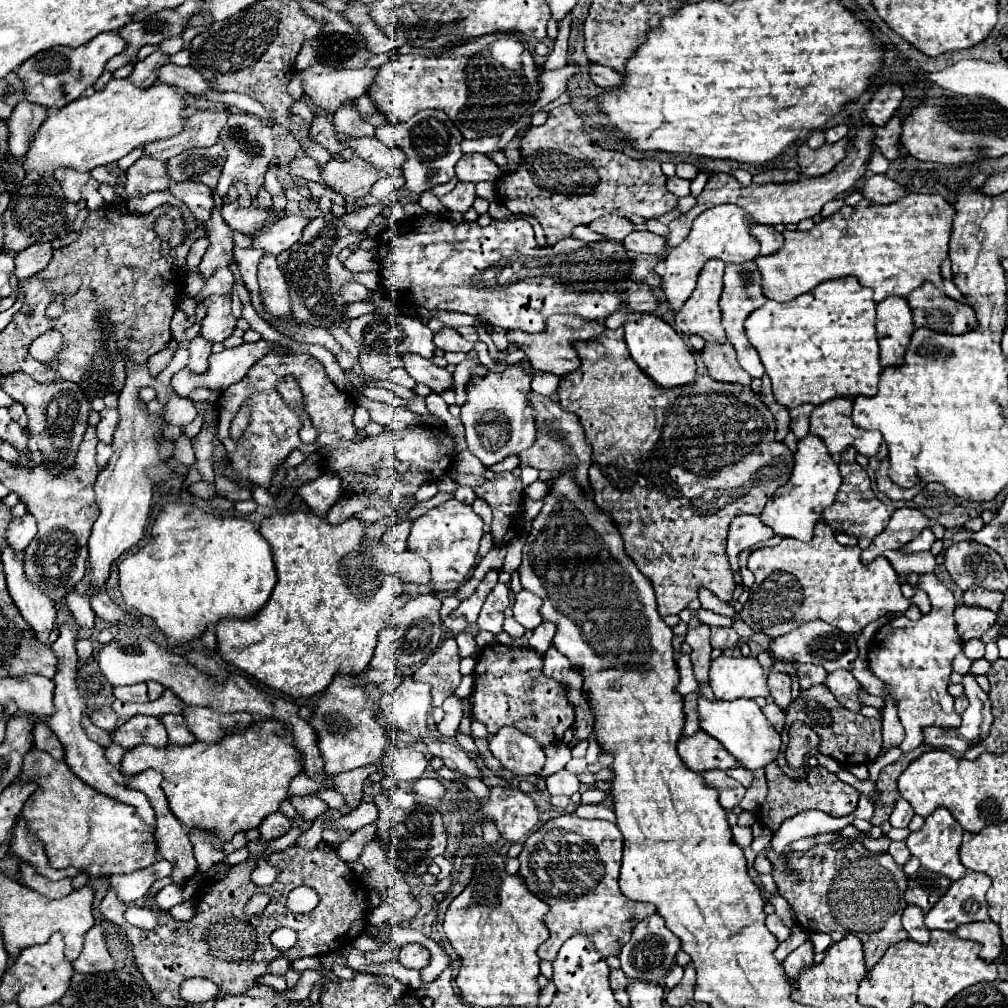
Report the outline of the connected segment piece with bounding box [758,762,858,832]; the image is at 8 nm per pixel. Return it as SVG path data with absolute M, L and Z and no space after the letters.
M772 762L770 766L766 766L766 782L768 782L768 796L766 796L766 802L762 804L758 820L772 832L776 832L784 820L788 820L804 810L816 808L816 810L822 810L822 812L838 818L838 816L852 814L858 806L858 790L840 782L832 772L828 772L822 766L816 770L810 770L806 780L794 782L778 768L776 762Z

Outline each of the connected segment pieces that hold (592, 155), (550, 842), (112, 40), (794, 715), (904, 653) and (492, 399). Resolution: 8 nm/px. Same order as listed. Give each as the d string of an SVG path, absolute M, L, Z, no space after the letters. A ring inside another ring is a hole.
M570 104L558 106L548 114L548 120L540 128L530 128L538 136L538 150L530 156L522 158L522 166L514 174L504 174L498 182L498 196L500 202L512 212L512 214L526 214L534 216L544 232L548 244L556 244L562 238L568 238L572 230L580 224L588 224L596 220L598 216L606 214L618 214L618 216L630 216L638 214L642 218L654 218L658 214L670 212L676 206L676 196L666 190L666 176L660 168L660 162L656 160L632 160L622 152L614 150L602 150L588 142L588 134L584 132L582 118L570 108Z
M562 814L548 820L542 828L524 840L518 856L520 876L528 890L550 906L544 924L550 938L540 946L540 960L554 962L560 946L574 934L588 936L602 956L618 956L630 940L632 928L654 914L654 906L626 902L618 880L624 838L616 824L604 820L582 820L574 814Z
M112 31L98 34L96 38L92 38L90 42L86 42L84 46L78 46L74 50L68 50L66 46L56 46L52 50L32 56L18 68L18 78L24 84L26 100L40 104L40 106L48 106L48 110L62 108L62 106L74 102L76 98L82 96L82 92L88 86L92 86L98 80L98 76L104 72L106 62L112 56L120 54L124 48L126 48L126 42L118 36L118 32Z
M816 684L808 690L802 690L800 696L790 704L790 708L786 710L786 726L790 726L796 720L808 724L820 736L820 754L838 760L842 768L872 762L882 750L882 722L846 710L824 684Z
M920 576L916 586L930 596L932 610L920 620L892 619L876 632L868 650L870 672L888 686L888 696L896 700L898 718L906 730L906 738L900 744L902 752L910 752L924 742L922 730L926 726L958 728L962 718L954 710L954 698L946 692L952 674L952 660L962 652L962 638L956 632L954 594L936 578Z
M512 366L502 374L488 372L486 378L468 384L468 404L462 406L462 424L466 428L468 450L484 464L496 464L508 454L520 454L536 440L536 422L534 408L530 406L526 394L530 392L532 376L522 368ZM502 432L508 434L506 444L502 446Z

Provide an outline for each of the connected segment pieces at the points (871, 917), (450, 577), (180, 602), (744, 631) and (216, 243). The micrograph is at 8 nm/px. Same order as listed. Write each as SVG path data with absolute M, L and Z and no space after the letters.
M830 842L814 846L808 852L794 852L788 858L768 850L768 860L774 866L772 878L778 894L792 906L796 924L806 932L826 932L834 942L842 940L846 932L856 934L864 946L868 970L876 966L888 946L908 938L900 922L906 908L906 874L890 854L870 852L862 844L832 850Z
M454 504L454 510L436 510L434 508L414 520L414 524L410 528L410 538L408 538L408 550L420 554L422 558L426 558L430 562L434 590L454 592L458 586L462 586L462 582L474 568L480 534L482 534L482 518L474 514L472 506Z
M168 504L154 522L154 538L136 554L120 562L120 592L130 610L138 610L154 618L170 646L186 644L220 620L250 620L268 602L276 570L268 542L248 520L222 518L200 510L188 510L184 504Z
M734 614L732 616L734 618L734 624L732 624L732 628L738 632L738 636L740 636L740 640L744 640L744 638L748 638L748 636L752 636L754 632L752 632L752 628L738 616L738 614Z
M216 206L212 210L210 220L204 224L208 230L208 240L210 240L210 248L206 250L202 262L198 264L198 274L202 274L206 280L218 270L218 268L226 268L232 262L232 230L228 228L228 224L222 220L220 216L220 208Z

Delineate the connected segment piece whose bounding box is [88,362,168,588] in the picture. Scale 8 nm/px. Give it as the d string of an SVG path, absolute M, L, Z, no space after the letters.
M130 362L126 364L126 384L118 398L118 412L120 420L114 430L114 454L106 470L98 474L96 480L96 504L98 504L98 518L92 526L92 534L88 540L88 562L90 562L90 586L102 588L110 576L112 562L126 550L130 550L138 540L144 536L144 526L148 522L150 500L152 500L152 482L146 478L146 468L150 464L162 462L158 456L158 440L162 430L156 428L150 420L150 412L142 410L138 404L138 392L144 386L154 386L158 392L158 400L168 404L168 386L158 382L158 378L150 376L146 366L138 366Z

